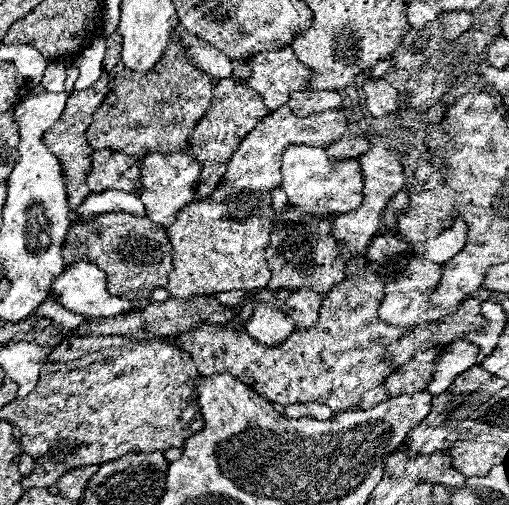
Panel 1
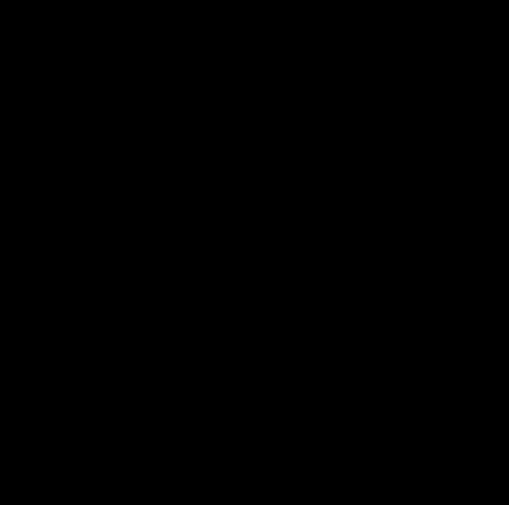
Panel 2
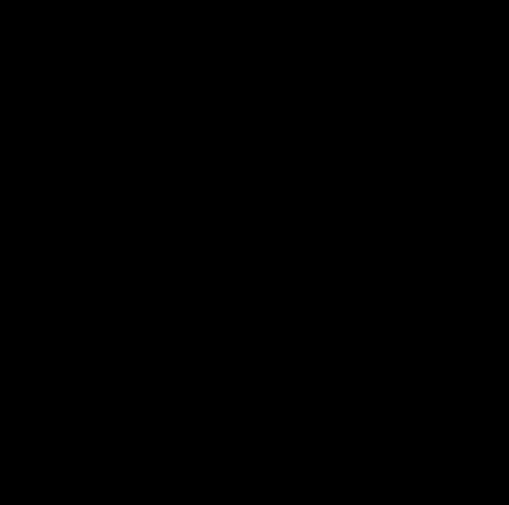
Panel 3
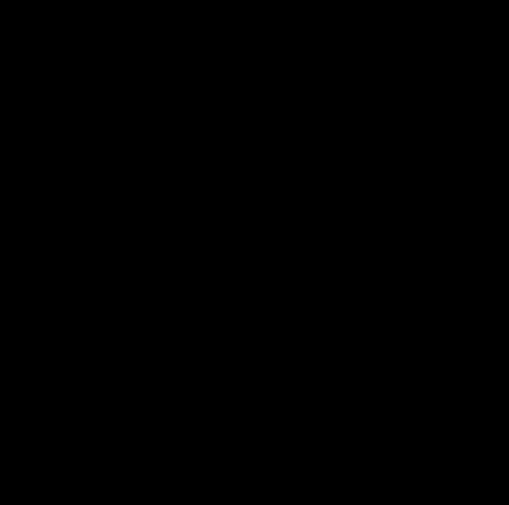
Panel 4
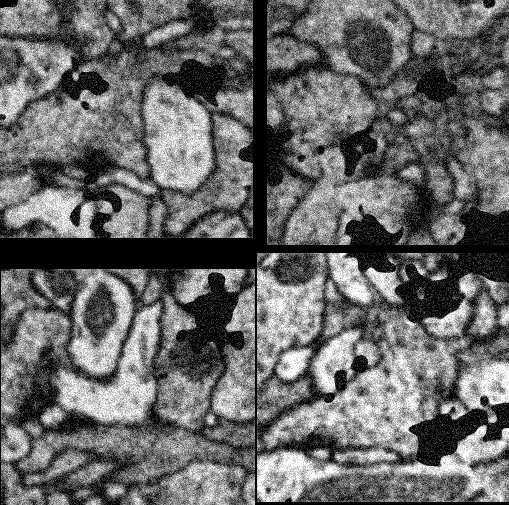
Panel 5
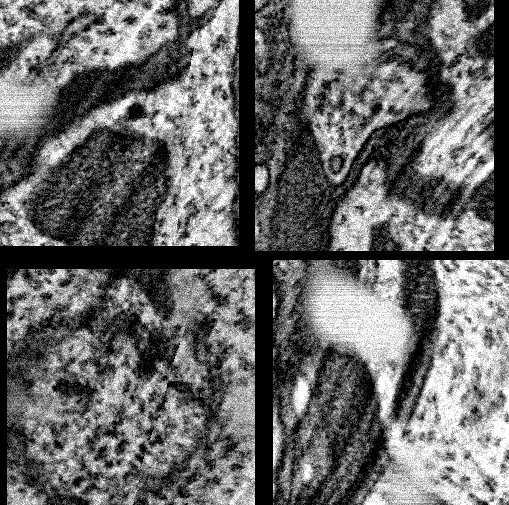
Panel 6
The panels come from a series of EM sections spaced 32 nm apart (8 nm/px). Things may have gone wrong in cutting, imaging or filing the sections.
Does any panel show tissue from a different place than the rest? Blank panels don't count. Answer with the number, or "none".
6

